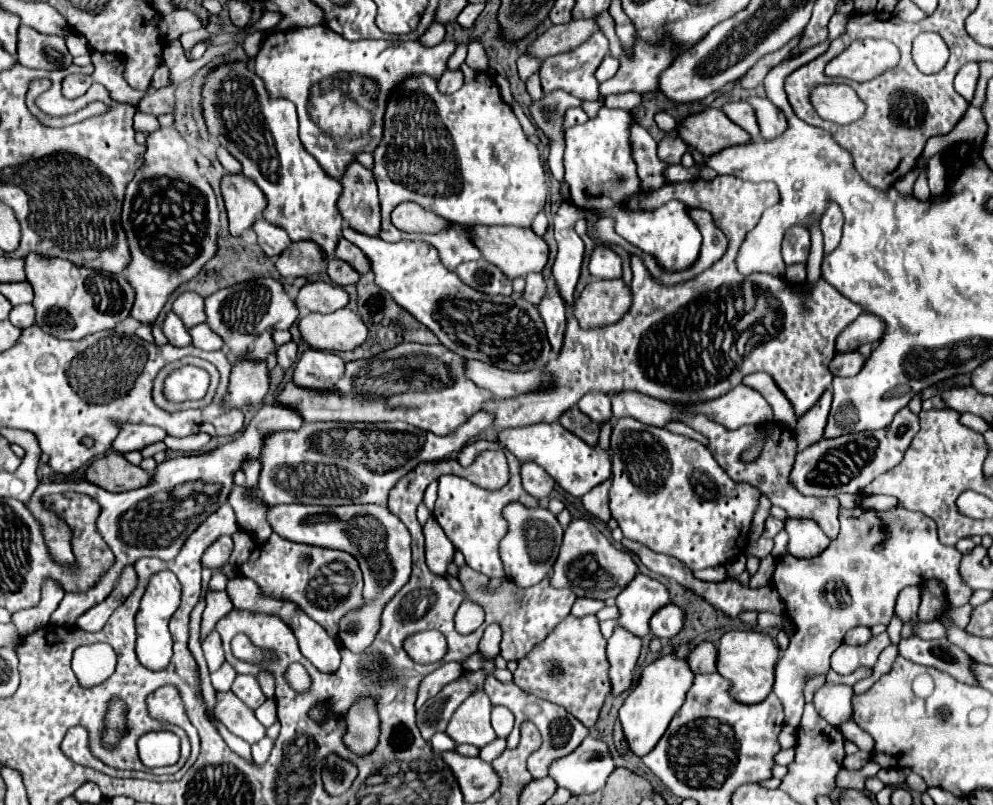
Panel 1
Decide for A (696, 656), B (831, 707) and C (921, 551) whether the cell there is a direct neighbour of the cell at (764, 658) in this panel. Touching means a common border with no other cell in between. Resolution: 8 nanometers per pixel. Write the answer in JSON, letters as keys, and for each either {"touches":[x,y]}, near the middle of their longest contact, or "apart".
{"A":{"touches":[716,659]},"B":"apart","C":{"touches":[774,671]}}

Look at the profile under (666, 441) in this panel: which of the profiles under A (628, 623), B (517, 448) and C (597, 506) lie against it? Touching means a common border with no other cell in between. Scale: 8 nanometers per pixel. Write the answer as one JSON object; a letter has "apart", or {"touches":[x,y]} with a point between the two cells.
{"A":"apart","B":{"touches":[610,468]},"C":{"touches":[608,498]}}

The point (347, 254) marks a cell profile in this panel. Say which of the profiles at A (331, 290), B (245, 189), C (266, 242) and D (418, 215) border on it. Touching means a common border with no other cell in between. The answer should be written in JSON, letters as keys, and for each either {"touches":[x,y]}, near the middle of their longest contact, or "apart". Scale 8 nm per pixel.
{"A":"apart","B":"apart","C":"apart","D":"apart"}

